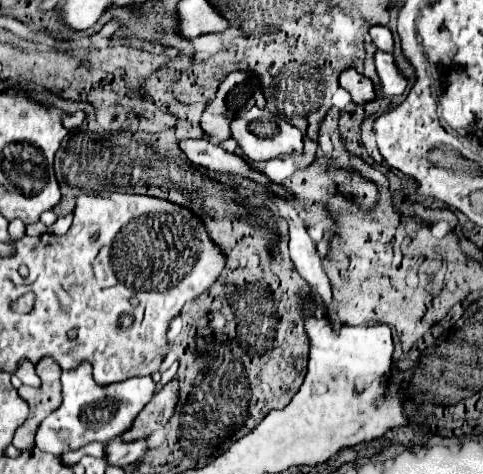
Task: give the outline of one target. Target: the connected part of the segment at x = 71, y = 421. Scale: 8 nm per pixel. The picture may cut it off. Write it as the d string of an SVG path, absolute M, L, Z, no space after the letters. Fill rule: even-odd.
M81 364L77 370L62 371L61 375L63 402L43 424L35 436L35 446L43 452L61 456L69 450L79 450L91 442L111 442L123 432L127 432L145 408L145 404L155 394L155 382L151 376L123 380L111 386L95 384L89 366Z

